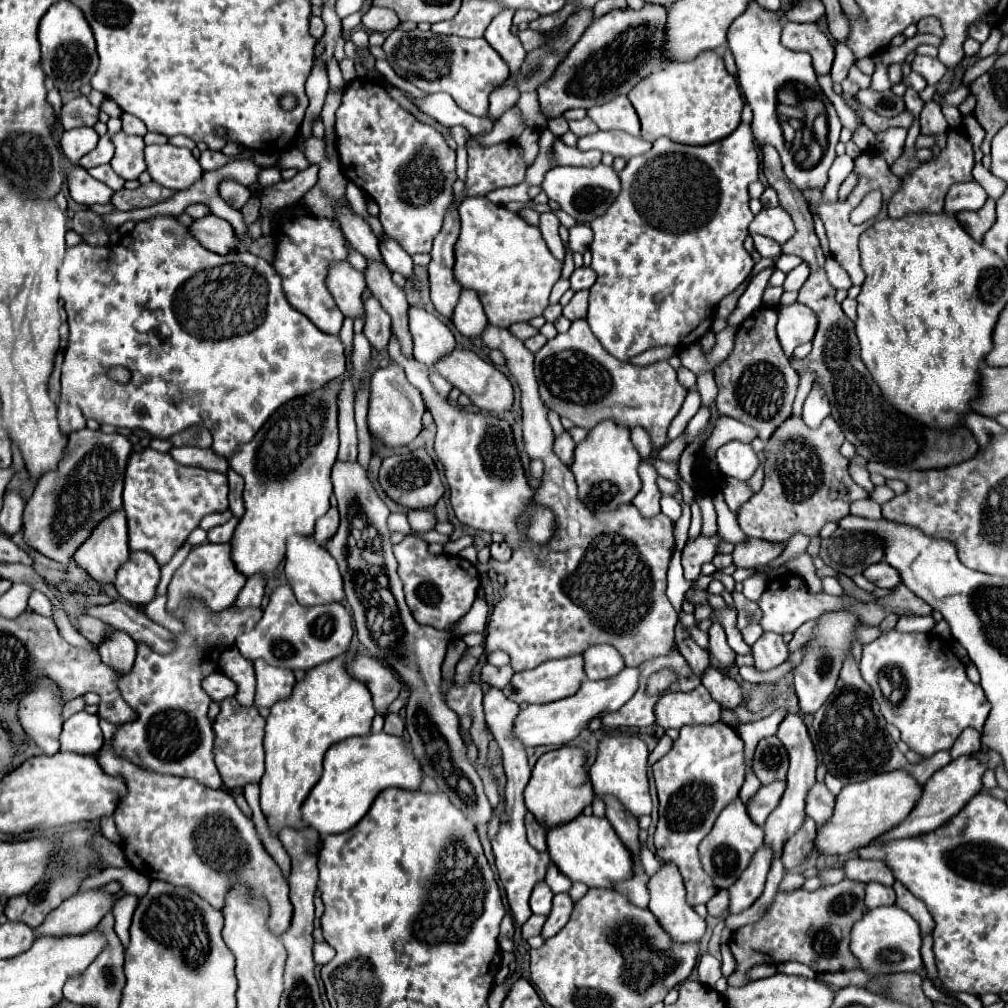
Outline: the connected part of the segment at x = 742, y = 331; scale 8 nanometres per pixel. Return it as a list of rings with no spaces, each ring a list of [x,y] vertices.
[[[761,308],[751,318],[747,318],[737,330],[731,356],[715,370],[715,382],[719,388],[719,414],[753,426],[759,432],[759,438],[765,442],[775,432],[775,428],[779,428],[779,424],[791,416],[791,406],[799,386],[799,374],[791,368],[789,358],[777,340],[775,324],[777,314],[771,308]]]

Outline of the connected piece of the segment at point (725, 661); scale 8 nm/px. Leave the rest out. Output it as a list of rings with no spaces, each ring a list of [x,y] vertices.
[[[711,620],[713,624],[709,626],[709,652],[729,670],[735,664],[735,652],[729,648],[725,630],[717,620]]]

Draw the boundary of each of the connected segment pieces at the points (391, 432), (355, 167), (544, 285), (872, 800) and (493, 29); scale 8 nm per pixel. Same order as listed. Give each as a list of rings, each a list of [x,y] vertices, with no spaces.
[[[389,364],[387,368],[377,368],[373,372],[367,426],[375,440],[381,440],[381,444],[385,448],[407,446],[421,432],[421,416],[423,414],[425,414],[425,402],[421,398],[421,392],[409,384],[401,366]]]
[[[359,76],[347,84],[343,102],[337,108],[335,130],[335,146],[341,160],[341,170],[347,180],[351,180],[379,204],[379,220],[383,224],[385,234],[395,238],[411,256],[431,252],[433,238],[443,226],[445,210],[453,202],[453,182],[457,180],[455,150],[447,146],[445,138],[433,126],[417,122],[387,94],[381,84],[377,84],[377,80],[365,76]]]
[[[469,196],[459,206],[461,234],[455,244],[455,280],[461,288],[475,290],[491,326],[509,328],[515,322],[541,316],[549,304],[553,284],[561,278],[563,262],[547,248],[537,226],[527,224],[505,206],[495,206],[485,196]]]
[[[907,770],[881,772],[857,784],[847,784],[835,802],[835,812],[831,820],[819,828],[815,838],[815,850],[827,854],[847,854],[871,844],[881,834],[899,826],[909,812],[915,808],[923,794],[923,786]]]
[[[503,10],[499,16],[495,16],[493,22],[489,24],[489,28],[485,30],[485,40],[509,64],[510,76],[513,76],[513,74],[517,74],[517,70],[523,62],[525,50],[523,50],[519,38],[511,34],[511,18],[513,18],[513,10]]]

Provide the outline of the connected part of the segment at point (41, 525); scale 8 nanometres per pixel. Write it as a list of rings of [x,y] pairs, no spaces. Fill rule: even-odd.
[[[89,428],[69,434],[69,442],[57,470],[41,476],[25,506],[25,544],[67,566],[75,550],[91,536],[95,526],[109,514],[121,510],[123,478],[131,452],[131,442],[121,434],[105,434]]]

